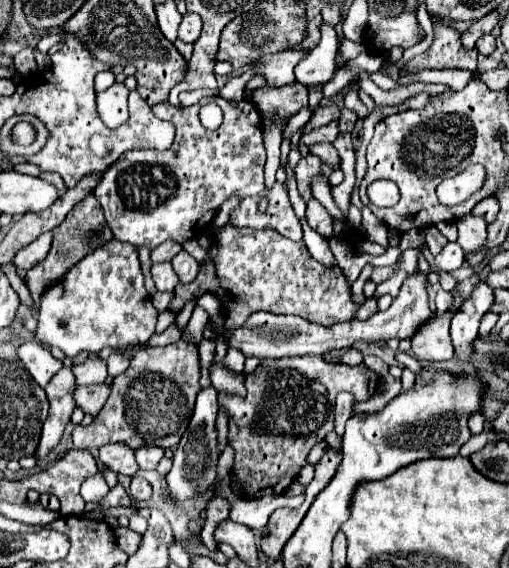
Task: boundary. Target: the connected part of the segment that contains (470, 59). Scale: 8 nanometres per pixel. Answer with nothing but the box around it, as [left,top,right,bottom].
[405,21,477,73]

